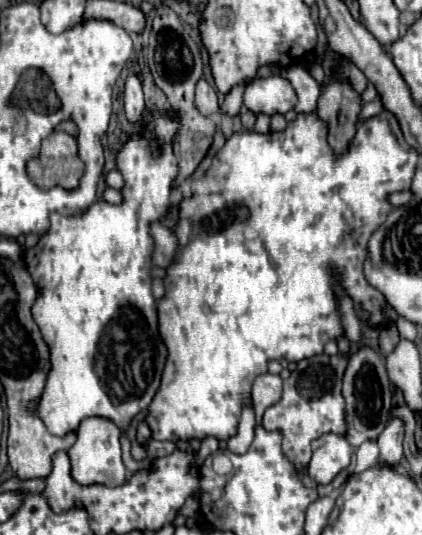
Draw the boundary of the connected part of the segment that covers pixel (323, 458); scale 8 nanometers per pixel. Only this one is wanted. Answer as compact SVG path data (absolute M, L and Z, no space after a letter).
M324 434L314 442L314 454L308 464L310 478L318 484L328 484L332 478L350 464L352 446L338 434Z

